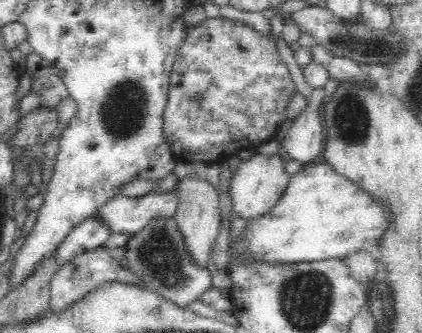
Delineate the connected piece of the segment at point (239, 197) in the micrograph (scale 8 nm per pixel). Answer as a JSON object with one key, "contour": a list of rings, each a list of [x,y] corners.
{"contour":[[[256,155],[249,157],[247,161],[241,161],[233,173],[230,182],[230,198],[232,199],[232,211],[235,215],[247,219],[264,214],[281,197],[289,183],[289,173],[285,171],[286,159],[279,155]]]}

